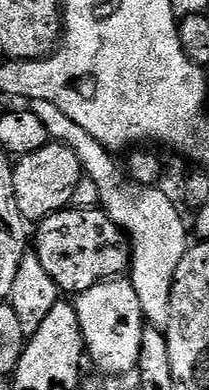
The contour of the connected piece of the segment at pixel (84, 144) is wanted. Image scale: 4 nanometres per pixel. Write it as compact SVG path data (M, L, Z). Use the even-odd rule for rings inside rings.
M45 98L28 100L27 109L43 122L50 140L71 147L82 165L84 176L97 186L100 210L122 228L131 240L131 266L129 278L141 304L144 320L148 326L166 332L171 320L171 293L177 265L184 259L189 240L182 210L161 187L138 184L119 171L111 157L112 152L86 133L75 121L66 117L57 105Z

